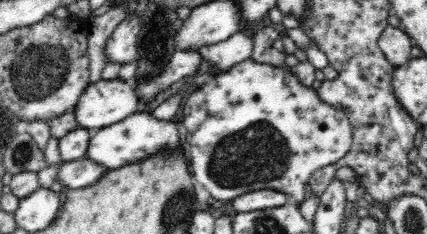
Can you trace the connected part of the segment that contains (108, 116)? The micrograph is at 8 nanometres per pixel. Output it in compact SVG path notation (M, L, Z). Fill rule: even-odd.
M100 79L85 88L72 111L78 127L93 131L138 113L138 104L133 82Z

